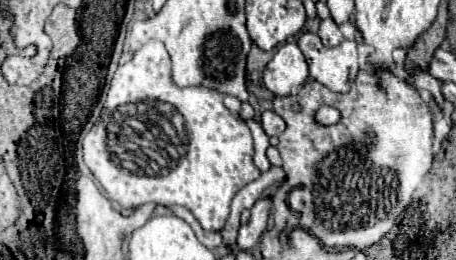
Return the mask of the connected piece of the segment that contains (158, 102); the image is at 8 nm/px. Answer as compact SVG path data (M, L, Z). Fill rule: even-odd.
M149 42L145 48L143 48L143 56L141 56L145 62L139 64L139 56L137 60L133 62L127 62L123 66L117 68L113 80L111 80L111 86L109 86L109 94L107 94L107 100L105 100L105 106L101 110L101 120L87 132L85 140L83 140L83 160L87 164L87 168L93 172L93 176L97 178L97 182L105 188L107 196L115 202L119 202L123 208L135 208L135 206L141 206L141 204L147 204L147 202L155 202L155 204L161 204L161 206L183 206L187 210L191 210L191 214L199 220L199 224L203 226L203 230L221 230L227 216L229 216L229 204L233 200L233 196L243 188L247 186L249 182L257 180L261 176L261 172L253 166L253 138L251 138L251 130L245 122L239 122L237 118L231 116L231 112L225 108L223 104L223 94L215 92L215 90L207 90L207 88L201 88L201 86L189 86L189 88L179 88L171 82L171 60L169 60L169 54L165 50L165 46L161 42ZM147 56L155 56L159 58L159 64L153 66L149 64Z

